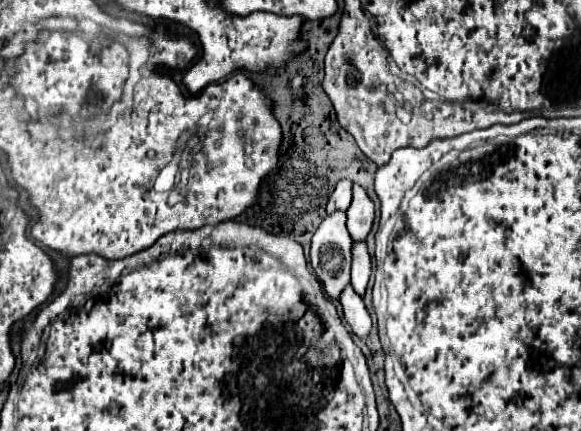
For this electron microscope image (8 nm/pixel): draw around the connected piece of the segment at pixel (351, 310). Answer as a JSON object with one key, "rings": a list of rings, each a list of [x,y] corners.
{"rings":[[[347,286],[341,294],[341,306],[343,306],[343,314],[347,324],[351,326],[353,334],[357,334],[361,340],[365,340],[371,332],[371,316],[361,300],[359,294],[355,294],[355,290],[351,286]]]}

